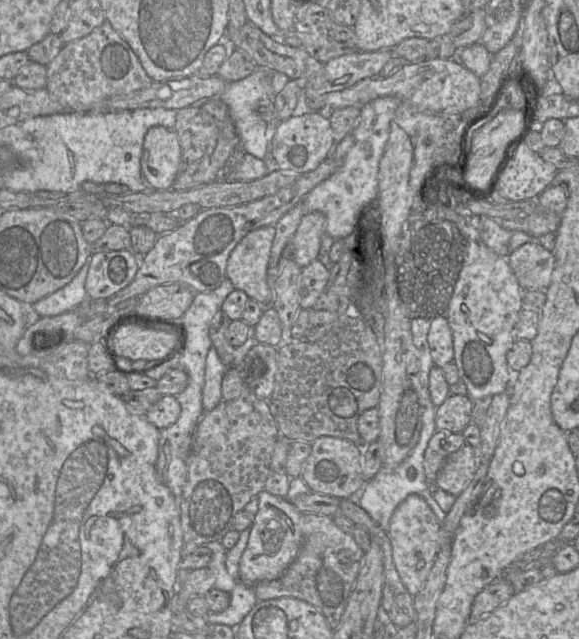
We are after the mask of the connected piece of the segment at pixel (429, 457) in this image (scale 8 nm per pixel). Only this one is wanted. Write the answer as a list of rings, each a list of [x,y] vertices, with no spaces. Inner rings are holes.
[[[437,430],[424,454],[424,471],[428,481],[435,482],[445,459],[466,444],[462,433]]]

